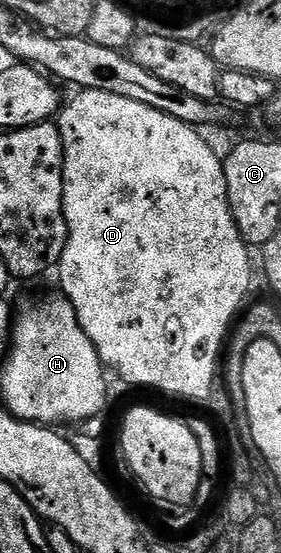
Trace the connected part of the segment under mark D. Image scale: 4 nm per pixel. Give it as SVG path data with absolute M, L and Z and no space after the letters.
M83 89L77 95L79 97L65 102L56 117L62 136L62 206L68 227L66 246L56 266L58 281L62 284L61 292L72 303L80 319L80 327L84 327L88 339L92 339L107 370L115 369L130 385L147 385L162 393L175 393L190 401L202 401L214 389L214 372L217 369L219 372L224 342L250 289L251 250L240 235L230 210L223 158L214 154L213 147L198 134L201 132L195 126L180 123L180 119L172 119L172 115L156 111L156 107L144 107L144 103L135 103L133 99L123 99L121 95L108 95L108 91L95 89Z

